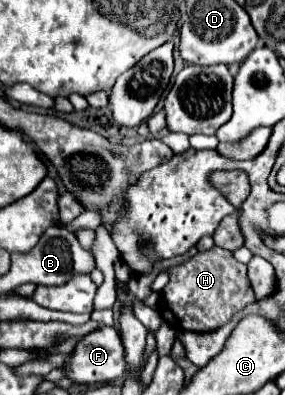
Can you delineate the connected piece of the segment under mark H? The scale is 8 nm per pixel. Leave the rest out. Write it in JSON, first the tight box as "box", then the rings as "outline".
{"box":[160,247,256,331],"outline":[[[212,247],[180,265],[168,267],[168,291],[166,287],[160,291],[160,315],[178,331],[212,331],[254,301],[256,295],[246,275],[246,265],[238,263],[230,251]]]}

